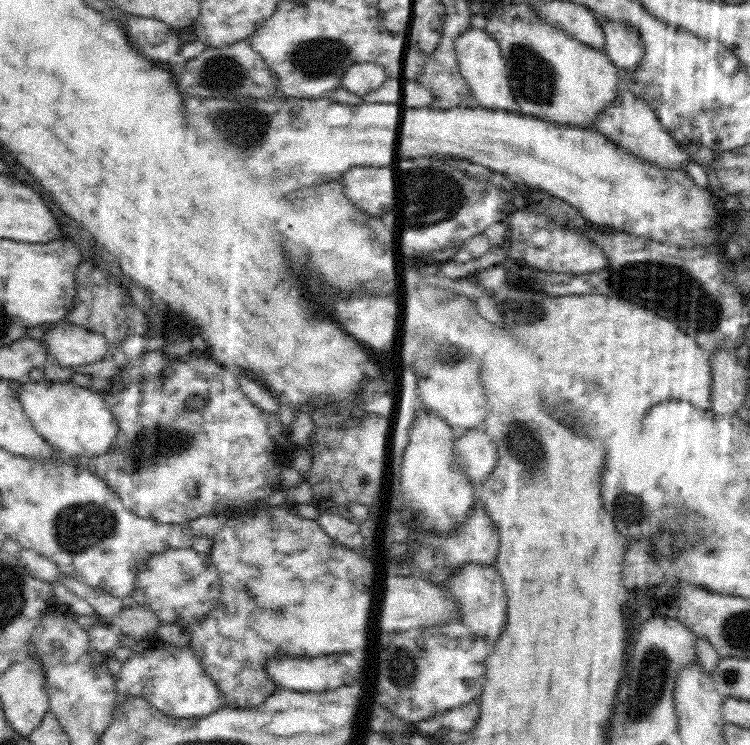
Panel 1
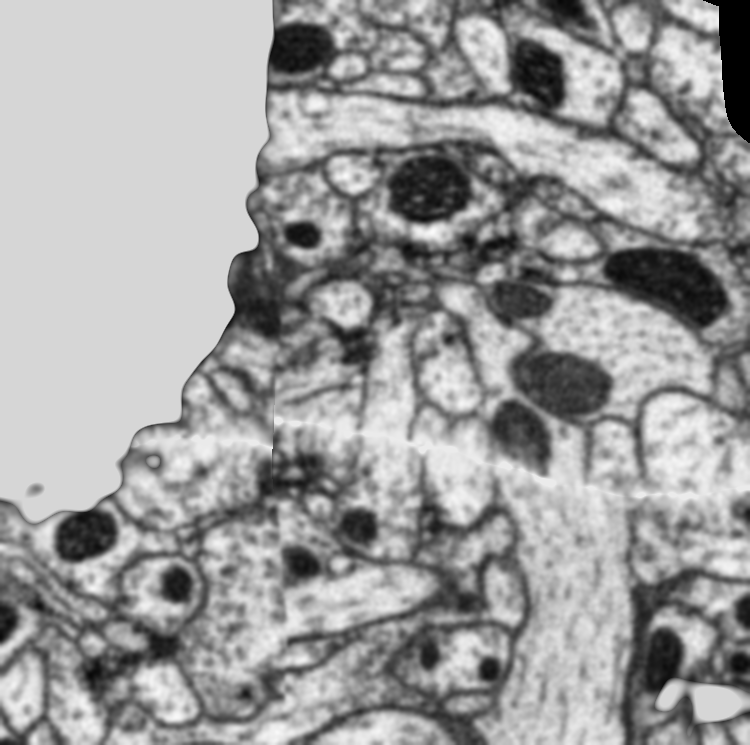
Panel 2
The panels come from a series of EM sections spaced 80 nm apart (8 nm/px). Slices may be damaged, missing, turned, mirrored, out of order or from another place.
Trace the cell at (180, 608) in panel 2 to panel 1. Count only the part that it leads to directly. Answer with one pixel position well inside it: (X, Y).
(180, 586)

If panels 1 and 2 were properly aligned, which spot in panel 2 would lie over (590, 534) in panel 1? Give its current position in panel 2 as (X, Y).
(602, 516)

